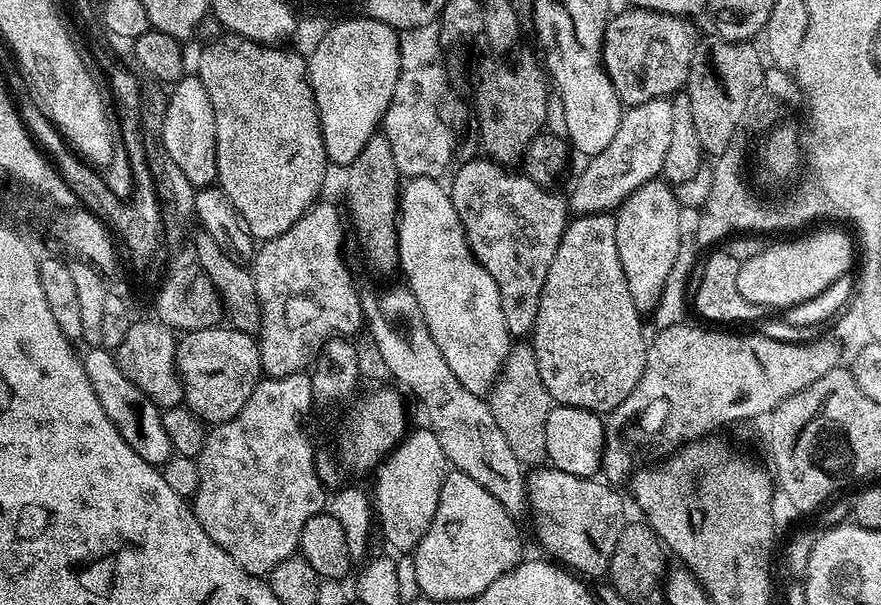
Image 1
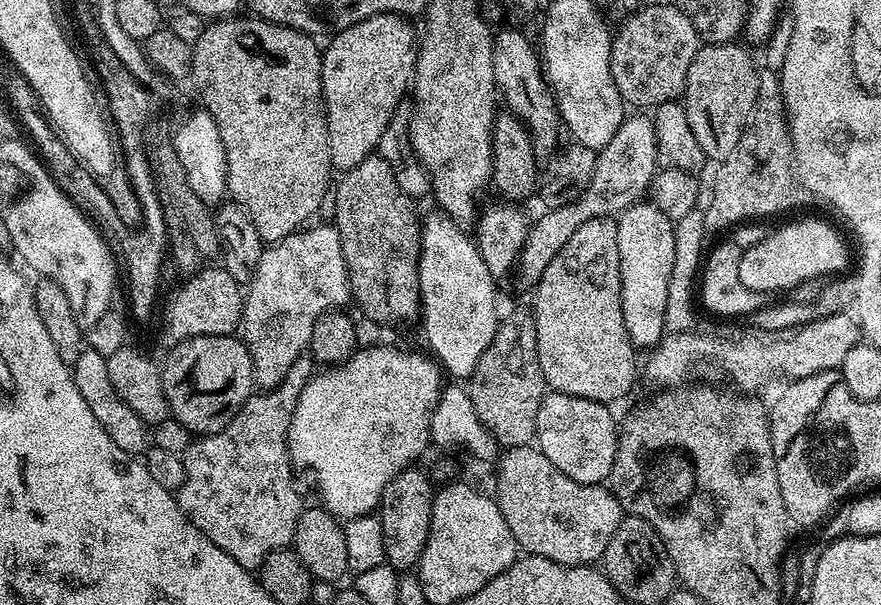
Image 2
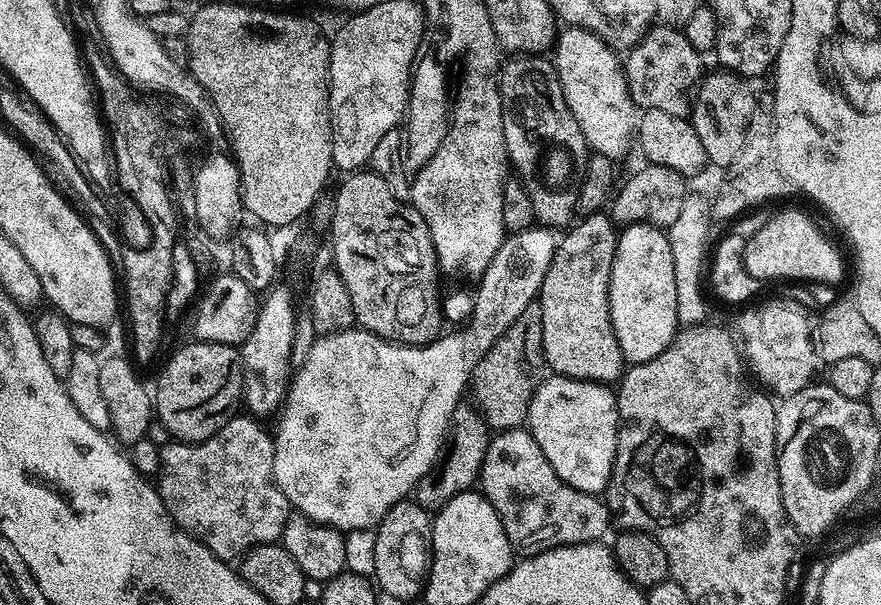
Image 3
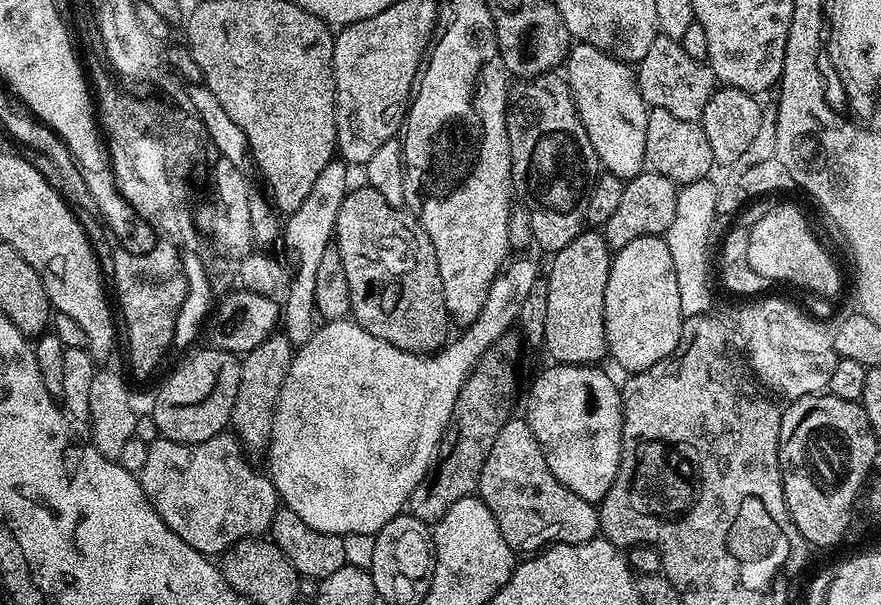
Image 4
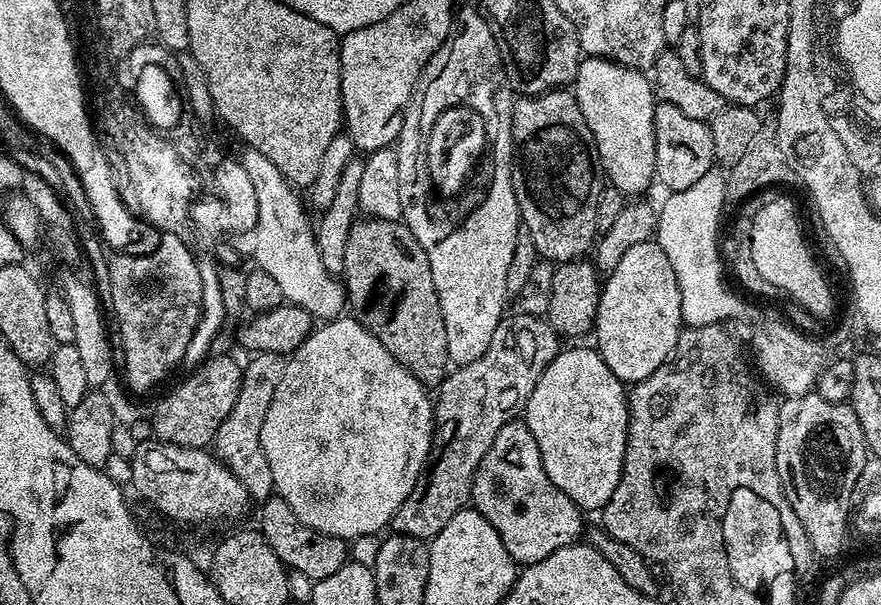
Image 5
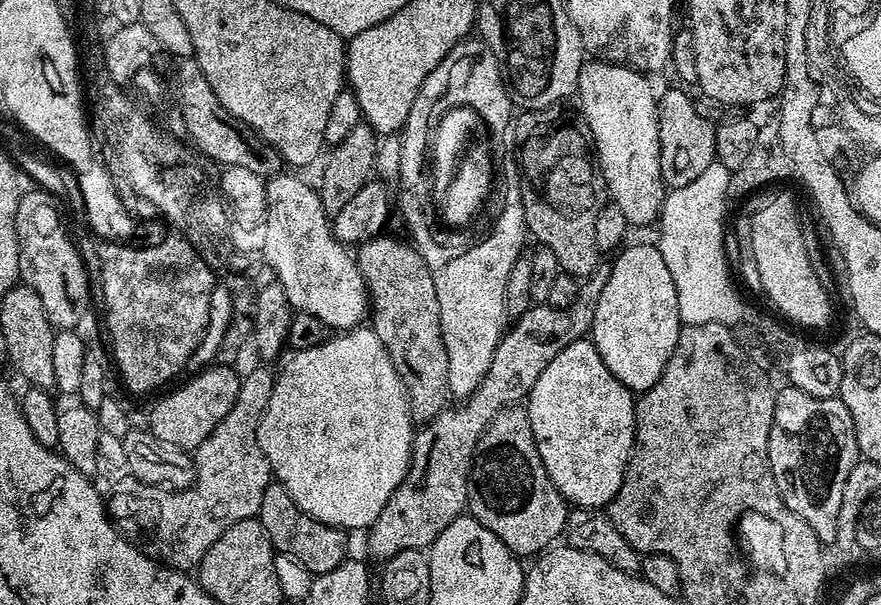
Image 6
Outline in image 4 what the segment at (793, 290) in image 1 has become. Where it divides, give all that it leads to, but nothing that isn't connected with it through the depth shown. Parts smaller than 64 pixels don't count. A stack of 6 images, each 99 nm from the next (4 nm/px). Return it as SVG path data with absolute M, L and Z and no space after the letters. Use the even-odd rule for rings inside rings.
M780 204L764 212L748 228L750 266L769 282L781 280L796 288L805 288L816 296L836 296L840 292L840 272L832 256L812 233L808 220L792 204Z

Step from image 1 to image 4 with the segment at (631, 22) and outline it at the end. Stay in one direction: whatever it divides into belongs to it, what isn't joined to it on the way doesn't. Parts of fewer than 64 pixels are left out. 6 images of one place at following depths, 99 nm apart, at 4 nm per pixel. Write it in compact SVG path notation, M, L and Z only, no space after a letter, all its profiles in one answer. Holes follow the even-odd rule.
M658 34L650 50L635 65L636 85L649 109L667 110L674 118L699 121L706 102L718 87L716 75L707 62L690 58L679 40Z

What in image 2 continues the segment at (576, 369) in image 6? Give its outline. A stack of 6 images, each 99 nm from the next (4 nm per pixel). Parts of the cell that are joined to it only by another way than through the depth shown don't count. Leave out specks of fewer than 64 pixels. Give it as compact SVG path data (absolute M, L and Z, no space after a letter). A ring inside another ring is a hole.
M549 391L542 406L538 406L535 443L540 452L579 484L603 485L612 475L618 439L618 420L612 417L613 409L590 398L574 398L570 394Z

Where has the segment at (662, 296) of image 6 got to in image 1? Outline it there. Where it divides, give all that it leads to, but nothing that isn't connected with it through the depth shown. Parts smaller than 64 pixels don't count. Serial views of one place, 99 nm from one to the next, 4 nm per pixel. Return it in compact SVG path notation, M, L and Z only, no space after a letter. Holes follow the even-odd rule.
M660 178L638 186L638 190L626 197L615 213L622 274L626 274L630 298L634 298L634 306L641 314L655 312L662 298L662 286L666 286L666 274L670 274L674 258L678 258L678 246L682 239L680 214L682 207L676 200L673 185Z

